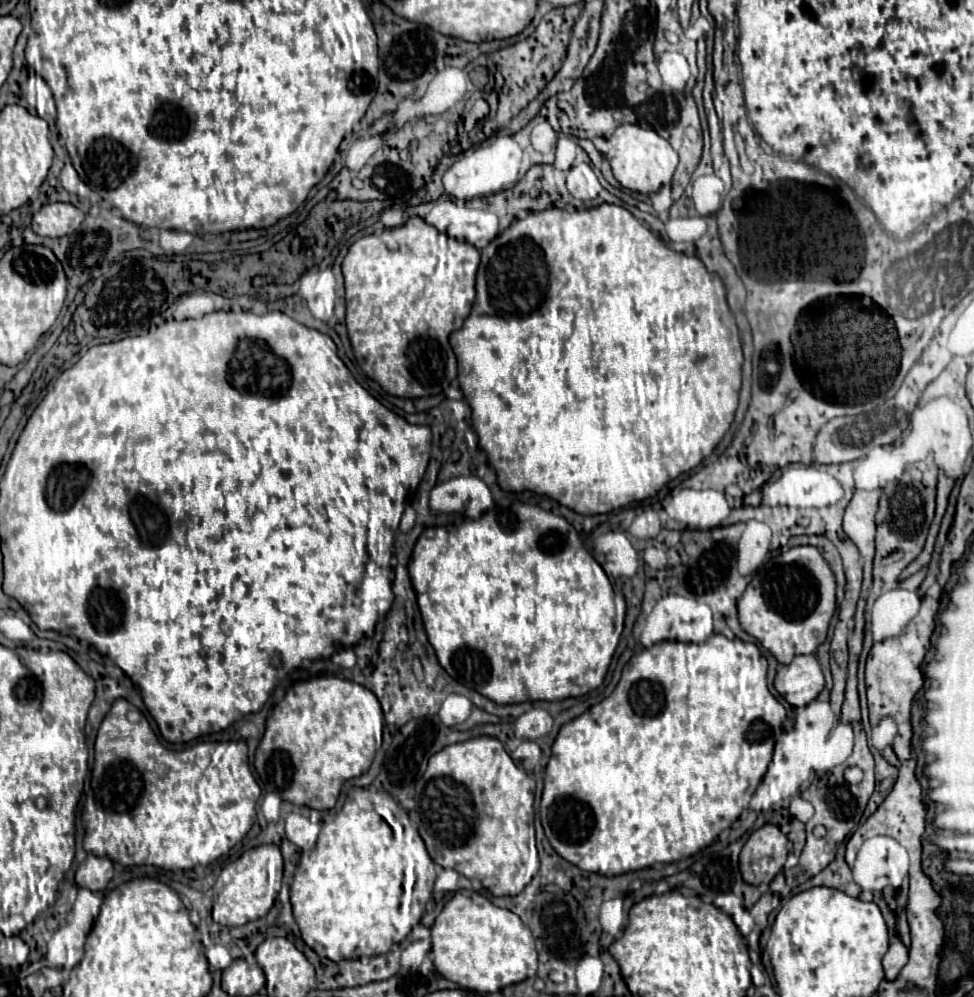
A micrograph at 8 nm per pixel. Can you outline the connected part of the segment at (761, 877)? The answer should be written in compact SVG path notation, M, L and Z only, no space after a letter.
M764 825L756 829L740 853L740 873L750 885L770 883L784 867L792 841L776 827Z

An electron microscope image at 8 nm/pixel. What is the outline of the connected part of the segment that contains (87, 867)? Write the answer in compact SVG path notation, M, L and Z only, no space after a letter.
M88 855L86 861L76 871L76 885L90 891L102 891L114 875L114 865L108 857Z

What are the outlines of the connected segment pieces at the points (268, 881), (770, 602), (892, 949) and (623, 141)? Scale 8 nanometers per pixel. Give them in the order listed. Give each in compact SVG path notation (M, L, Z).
M260 845L242 853L240 859L226 865L216 879L214 891L216 901L212 908L212 919L220 925L244 925L264 917L282 886L283 857L276 845Z
M812 545L792 547L774 555L774 559L752 577L744 595L738 599L742 629L756 637L778 659L778 663L790 663L796 655L814 653L826 639L834 609L834 575L820 551Z
M902 941L890 943L890 947L888 947L888 951L886 951L884 959L882 959L886 979L894 981L906 963L908 963L908 949L904 947L904 943Z
M620 125L610 137L610 145L612 147L606 157L610 161L614 177L620 181L622 187L636 193L650 195L656 193L660 187L670 185L678 165L678 153L656 131L642 129L638 125Z

